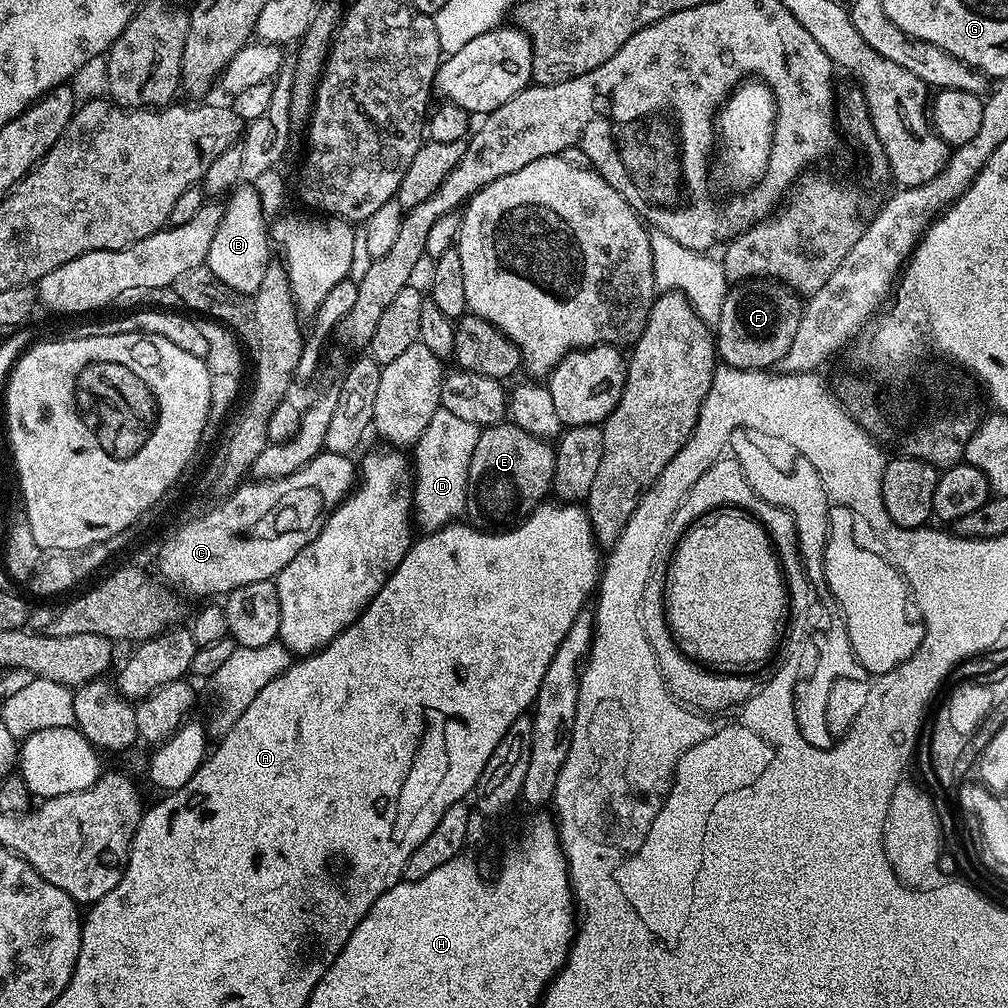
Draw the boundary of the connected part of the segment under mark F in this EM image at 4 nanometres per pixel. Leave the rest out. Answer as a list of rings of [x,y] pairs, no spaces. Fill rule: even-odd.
[[[753,278],[733,283],[714,326],[716,355],[729,368],[747,372],[775,369],[782,354],[794,343],[794,333],[798,331],[803,313],[801,297],[779,280]]]

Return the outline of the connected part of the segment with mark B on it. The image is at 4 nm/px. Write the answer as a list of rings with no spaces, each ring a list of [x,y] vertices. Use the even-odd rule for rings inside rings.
[[[244,182],[233,188],[228,199],[214,242],[210,242],[206,267],[230,291],[254,294],[258,286],[262,286],[262,277],[270,263],[270,220],[262,208],[258,190],[251,183]]]

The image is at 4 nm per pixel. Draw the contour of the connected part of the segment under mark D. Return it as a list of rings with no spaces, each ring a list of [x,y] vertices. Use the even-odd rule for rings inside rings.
[[[441,407],[430,418],[430,426],[422,430],[422,438],[414,445],[412,485],[412,514],[415,527],[421,533],[437,532],[465,515],[470,458],[474,458],[474,446],[478,446],[480,434],[481,429],[474,422],[466,422]]]

